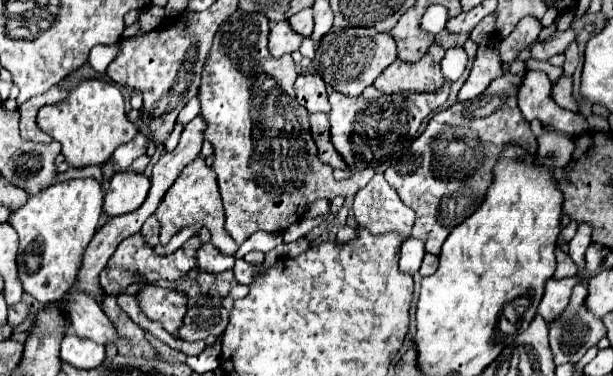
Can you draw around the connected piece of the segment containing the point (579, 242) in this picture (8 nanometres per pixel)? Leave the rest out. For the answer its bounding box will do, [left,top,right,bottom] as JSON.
[568,222,592,270]

